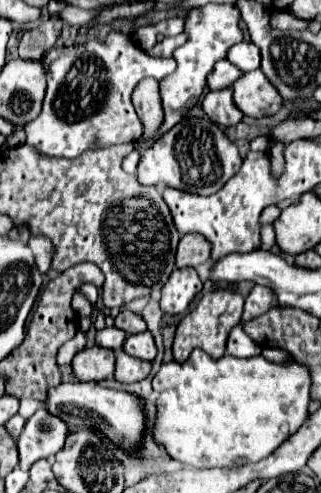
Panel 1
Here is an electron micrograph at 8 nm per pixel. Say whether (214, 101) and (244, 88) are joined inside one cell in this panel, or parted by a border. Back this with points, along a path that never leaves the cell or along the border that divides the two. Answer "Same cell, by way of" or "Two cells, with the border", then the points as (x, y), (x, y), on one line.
Two cells, with the border (232, 87), (234, 102), (236, 103), (236, 106), (238, 106), (238, 108), (245, 114), (245, 116)

